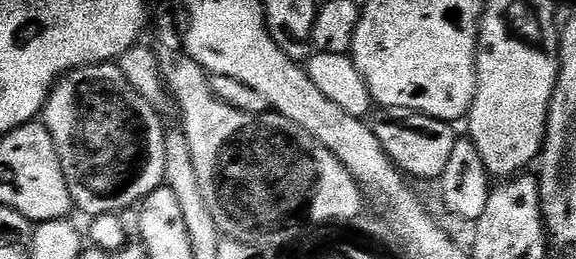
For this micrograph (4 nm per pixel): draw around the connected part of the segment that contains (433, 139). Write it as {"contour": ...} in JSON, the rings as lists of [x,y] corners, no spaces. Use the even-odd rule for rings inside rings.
{"contour":[[[378,107],[373,112],[369,124],[391,163],[403,176],[411,180],[441,180],[444,169],[448,169],[448,160],[452,157],[452,149],[456,142],[456,134],[454,135],[453,131],[455,128],[451,124],[445,123],[443,119],[428,117],[419,111],[395,107]]]}

